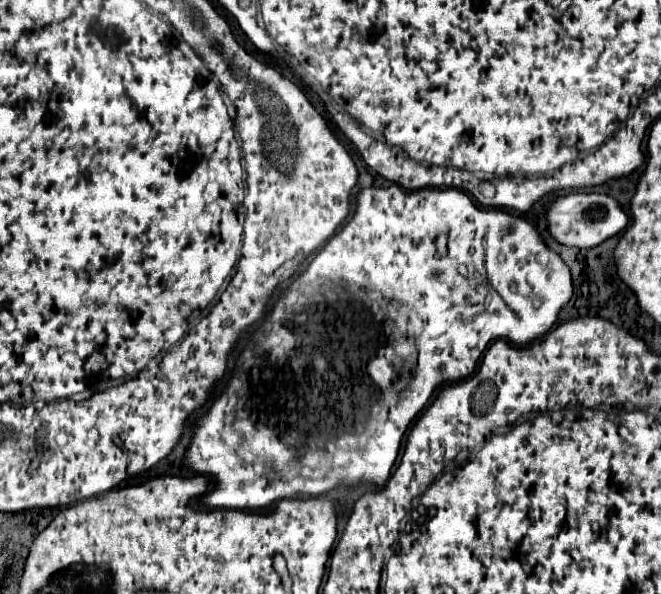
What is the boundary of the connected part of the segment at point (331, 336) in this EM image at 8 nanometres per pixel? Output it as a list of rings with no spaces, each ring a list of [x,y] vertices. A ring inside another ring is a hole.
[[[398,186],[360,190],[354,216],[326,242],[304,274],[292,282],[264,316],[262,326],[254,330],[250,344],[236,358],[226,394],[194,422],[184,466],[216,484],[202,496],[200,504],[210,508],[264,510],[284,498],[320,496],[338,486],[360,483],[384,486],[398,458],[404,434],[434,392],[448,382],[468,378],[492,340],[528,344],[546,334],[562,306],[572,298],[572,290],[570,268],[544,244],[542,236],[523,217],[503,209],[478,208],[470,196],[460,190],[404,192]],[[484,234],[488,274],[484,274]],[[368,286],[404,306],[410,316],[410,334],[418,346],[414,378],[400,394],[398,406],[391,408],[382,409],[380,402],[384,394],[392,392],[396,368],[402,360],[392,348],[394,336],[386,326],[386,304],[380,304],[380,294],[366,294],[364,288]],[[240,440],[244,446],[252,446],[252,454]],[[268,468],[273,470],[269,478]]]

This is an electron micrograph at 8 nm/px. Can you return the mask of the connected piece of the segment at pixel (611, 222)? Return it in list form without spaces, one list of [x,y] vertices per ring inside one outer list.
[[[576,192],[568,194],[564,198],[558,198],[550,204],[548,208],[548,230],[550,234],[566,246],[576,246],[576,248],[594,248],[602,244],[604,240],[620,234],[628,226],[628,212],[616,202],[612,196],[606,194],[586,194],[586,192]]]

